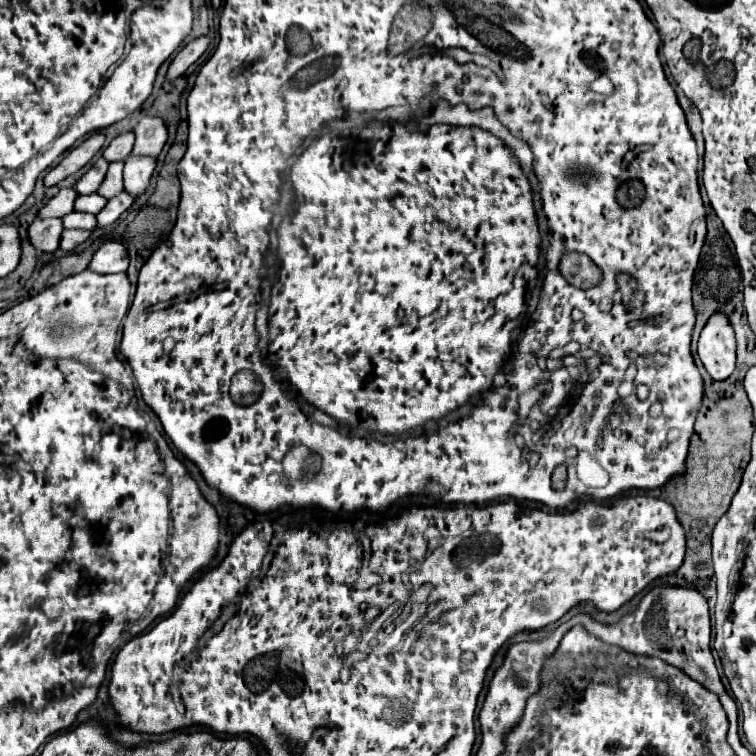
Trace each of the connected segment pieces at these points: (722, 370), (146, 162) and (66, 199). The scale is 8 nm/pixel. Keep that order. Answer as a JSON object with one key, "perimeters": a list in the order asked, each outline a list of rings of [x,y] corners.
{"perimeters":[[[[724,312],[708,318],[698,340],[698,356],[714,380],[726,380],[734,372],[736,336]]],[[[128,158],[124,164],[124,190],[138,198],[146,192],[150,176],[156,168],[156,158]]],[[[60,188],[60,192],[48,200],[48,204],[44,208],[40,208],[36,218],[62,218],[66,214],[70,214],[74,210],[74,200],[76,200],[78,192],[74,192],[74,188]]]]}

